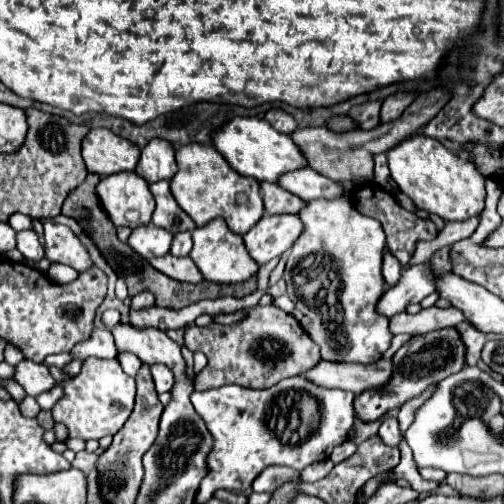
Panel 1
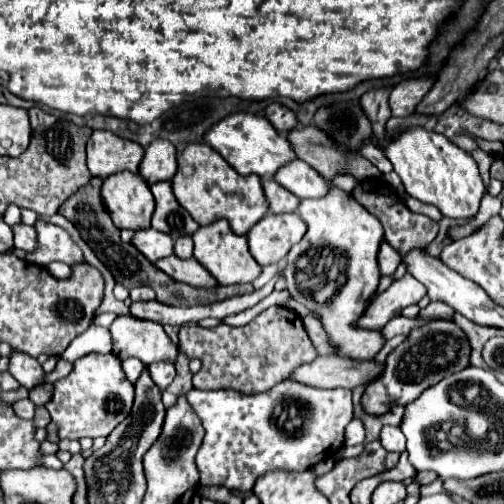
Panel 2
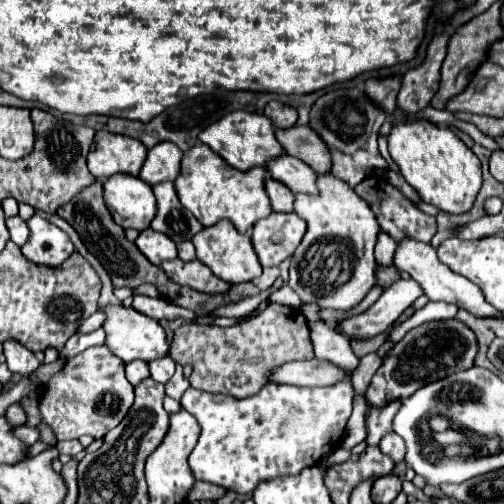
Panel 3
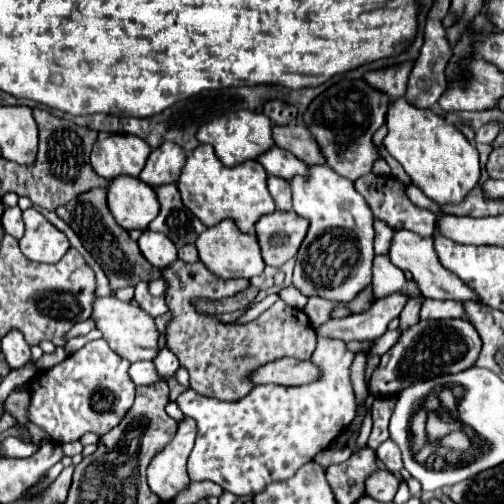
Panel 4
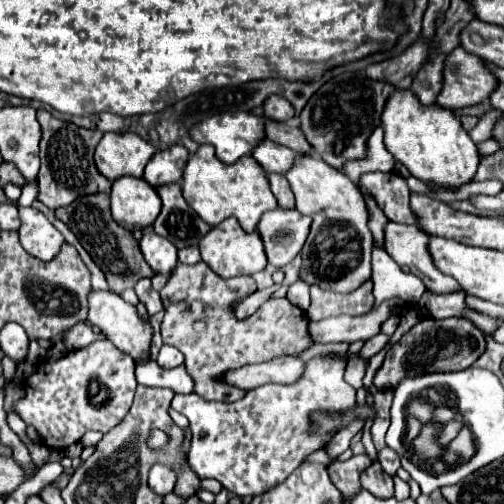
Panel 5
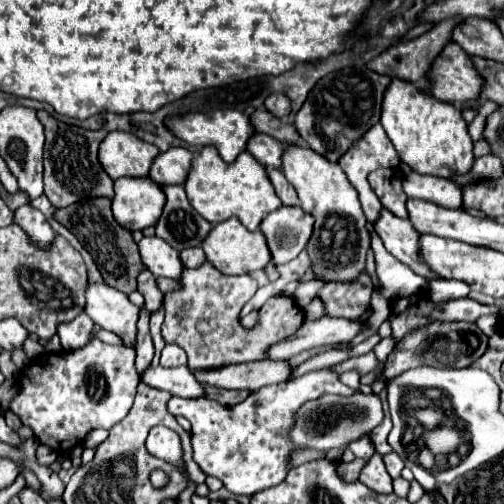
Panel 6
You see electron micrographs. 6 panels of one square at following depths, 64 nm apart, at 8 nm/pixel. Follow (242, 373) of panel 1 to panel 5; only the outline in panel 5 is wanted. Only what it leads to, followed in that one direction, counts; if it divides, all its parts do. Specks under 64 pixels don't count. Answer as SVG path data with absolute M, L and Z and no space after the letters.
M206 262L194 266L178 264L168 284L160 290L166 316L162 320L164 344L176 346L184 356L184 366L194 378L196 394L206 400L236 402L246 392L232 388L218 380L228 370L272 360L280 354L298 354L312 342L308 340L308 314L298 306L292 306L288 298L272 298L264 302L256 314L246 320L234 316L234 301L244 300L257 289L251 276L236 276L224 279L218 276Z

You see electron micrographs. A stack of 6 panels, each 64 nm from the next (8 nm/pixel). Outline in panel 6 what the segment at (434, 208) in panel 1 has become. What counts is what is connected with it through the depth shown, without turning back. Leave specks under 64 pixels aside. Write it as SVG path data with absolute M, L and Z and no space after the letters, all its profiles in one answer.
M392 78L382 102L380 124L392 140L398 156L418 174L432 174L450 178L452 174L464 174L472 168L472 138L466 130L462 112L448 102L440 102L414 82Z

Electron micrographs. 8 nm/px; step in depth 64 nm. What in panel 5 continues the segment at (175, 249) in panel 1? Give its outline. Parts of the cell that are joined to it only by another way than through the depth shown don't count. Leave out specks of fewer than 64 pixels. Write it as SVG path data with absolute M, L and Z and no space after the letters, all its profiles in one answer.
M198 246L178 250L178 260L180 260L182 264L190 264L190 266L192 266L192 264L196 264L196 262L200 262L200 260L202 260L202 256L200 256Z

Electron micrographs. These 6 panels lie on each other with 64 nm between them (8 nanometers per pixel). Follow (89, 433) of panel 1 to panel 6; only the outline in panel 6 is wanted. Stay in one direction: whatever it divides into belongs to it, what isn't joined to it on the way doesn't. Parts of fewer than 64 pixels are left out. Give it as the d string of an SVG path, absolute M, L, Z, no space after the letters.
M94 338L90 344L78 350L36 356L20 372L20 390L12 398L10 410L20 418L24 426L32 428L40 444L50 446L58 454L70 454L74 446L82 444L84 436L90 430L94 428L110 430L114 424L118 424L128 414L134 402L134 396L136 396L136 386L140 384L140 374L134 368L134 358L136 358L134 348L112 346L112 344L102 342L100 338Z

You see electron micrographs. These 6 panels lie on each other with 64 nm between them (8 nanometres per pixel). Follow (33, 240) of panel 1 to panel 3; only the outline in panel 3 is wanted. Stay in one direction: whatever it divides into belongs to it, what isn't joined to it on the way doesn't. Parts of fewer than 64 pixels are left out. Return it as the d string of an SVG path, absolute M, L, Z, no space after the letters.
M16 214L16 216L10 216L8 220L6 220L6 226L8 226L8 230L10 230L10 238L18 244L18 246L22 246L24 244L24 240L28 240L28 226L26 226L26 222Z

